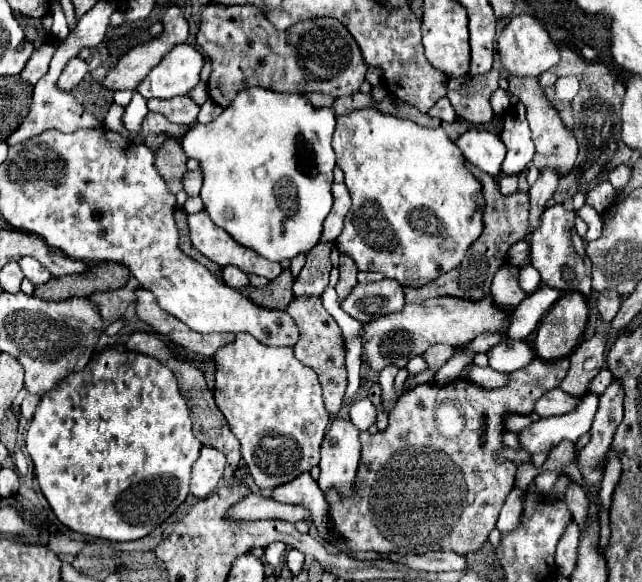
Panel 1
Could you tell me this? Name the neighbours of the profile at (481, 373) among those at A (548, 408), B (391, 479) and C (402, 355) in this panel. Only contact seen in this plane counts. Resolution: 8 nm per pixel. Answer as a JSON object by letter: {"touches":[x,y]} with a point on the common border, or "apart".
{"A":"apart","B":{"touches":[484,386]},"C":"apart"}

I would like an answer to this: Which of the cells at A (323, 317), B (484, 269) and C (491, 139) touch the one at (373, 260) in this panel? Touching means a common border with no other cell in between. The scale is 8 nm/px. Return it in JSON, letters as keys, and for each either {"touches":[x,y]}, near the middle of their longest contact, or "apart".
{"A":"apart","B":{"touches":[473,241]},"C":{"touches":[460,150]}}

